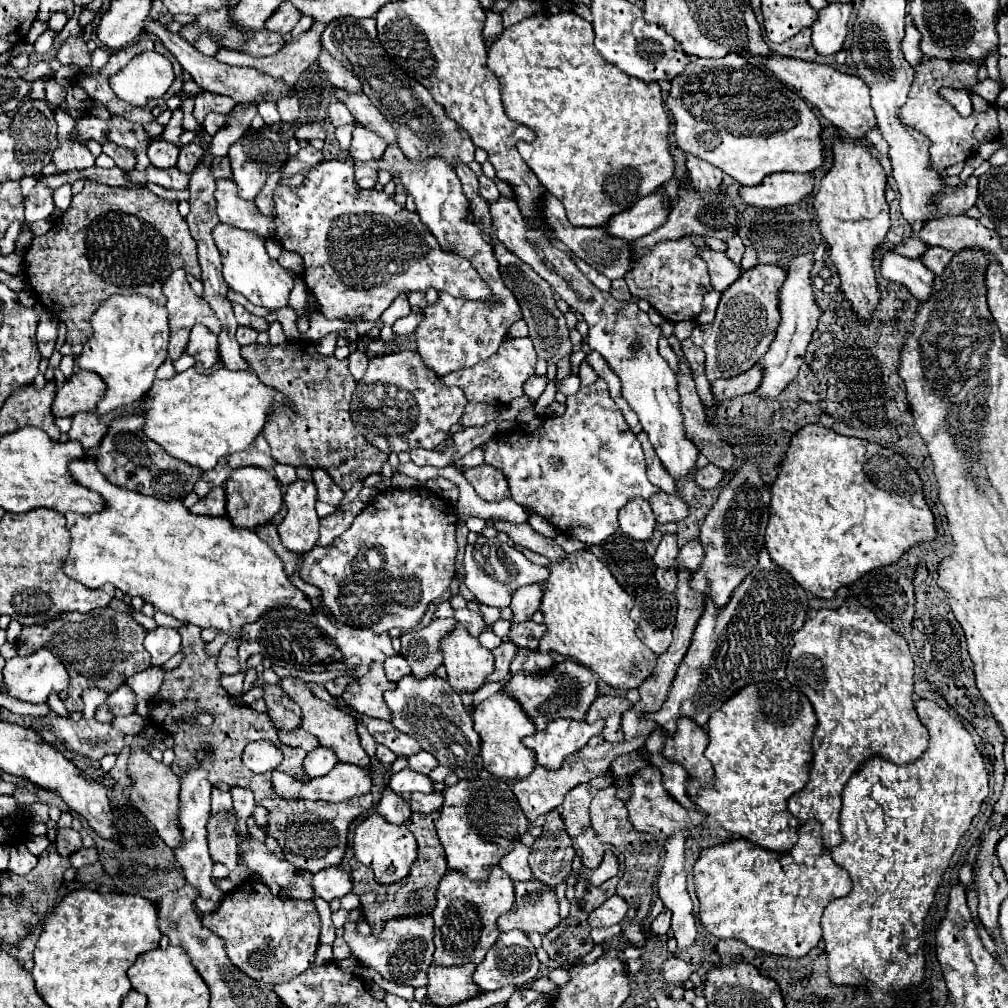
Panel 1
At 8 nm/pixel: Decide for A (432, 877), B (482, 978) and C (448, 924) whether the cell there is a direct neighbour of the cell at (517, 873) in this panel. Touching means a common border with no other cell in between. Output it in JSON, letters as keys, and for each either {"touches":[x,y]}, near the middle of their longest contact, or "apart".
{"A":"apart","B":"apart","C":{"touches":[505,873]}}

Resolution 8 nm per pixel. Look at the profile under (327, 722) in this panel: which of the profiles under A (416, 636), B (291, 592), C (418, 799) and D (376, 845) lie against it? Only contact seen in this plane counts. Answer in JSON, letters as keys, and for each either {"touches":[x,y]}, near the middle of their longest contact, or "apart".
{"A":"apart","B":"apart","C":"apart","D":"apart"}

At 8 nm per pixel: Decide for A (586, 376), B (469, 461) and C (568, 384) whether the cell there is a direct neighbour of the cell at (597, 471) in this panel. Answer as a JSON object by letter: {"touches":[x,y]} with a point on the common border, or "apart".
{"A":{"touches":[590,384]},"B":{"touches":[483,454]},"C":{"touches":[576,392]}}

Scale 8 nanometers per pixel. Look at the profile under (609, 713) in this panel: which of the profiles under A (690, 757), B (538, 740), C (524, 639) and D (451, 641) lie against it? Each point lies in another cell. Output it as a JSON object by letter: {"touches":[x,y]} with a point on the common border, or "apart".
{"A":"apart","B":{"touches":[595,721]},"C":"apart","D":"apart"}

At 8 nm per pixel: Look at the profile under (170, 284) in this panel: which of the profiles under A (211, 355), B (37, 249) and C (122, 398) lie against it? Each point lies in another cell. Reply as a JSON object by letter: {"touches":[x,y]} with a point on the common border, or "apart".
{"A":{"touches":[203,326]},"B":{"touches":[166,279]},"C":{"touches":[169,329]}}

